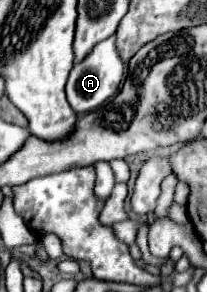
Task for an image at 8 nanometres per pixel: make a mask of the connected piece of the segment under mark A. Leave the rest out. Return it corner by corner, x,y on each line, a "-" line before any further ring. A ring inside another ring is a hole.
110,37
98,43
94,51
84,61
74,65
74,69
70,71
70,77
66,83
66,95
68,95
70,107
80,115
96,111
100,105
104,105
108,99
112,99
118,93
122,77
124,77
124,63
116,51
114,37

